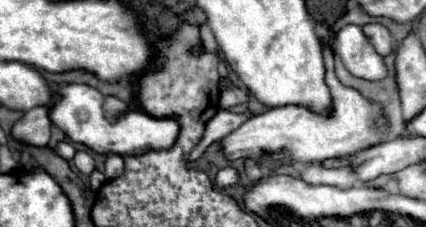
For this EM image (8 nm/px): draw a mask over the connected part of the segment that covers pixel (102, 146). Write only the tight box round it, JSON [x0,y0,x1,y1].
[53,84,177,156]

